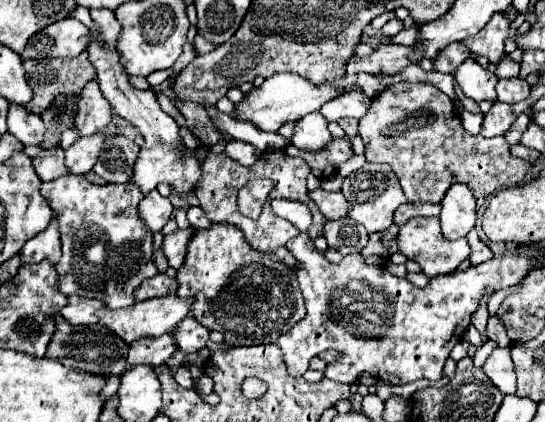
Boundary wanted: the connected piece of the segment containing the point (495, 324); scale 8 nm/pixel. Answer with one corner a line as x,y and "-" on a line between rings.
497,314
488,318
486,334
488,338
494,340
496,346
500,346
500,348
504,348
504,346
510,344
504,323

